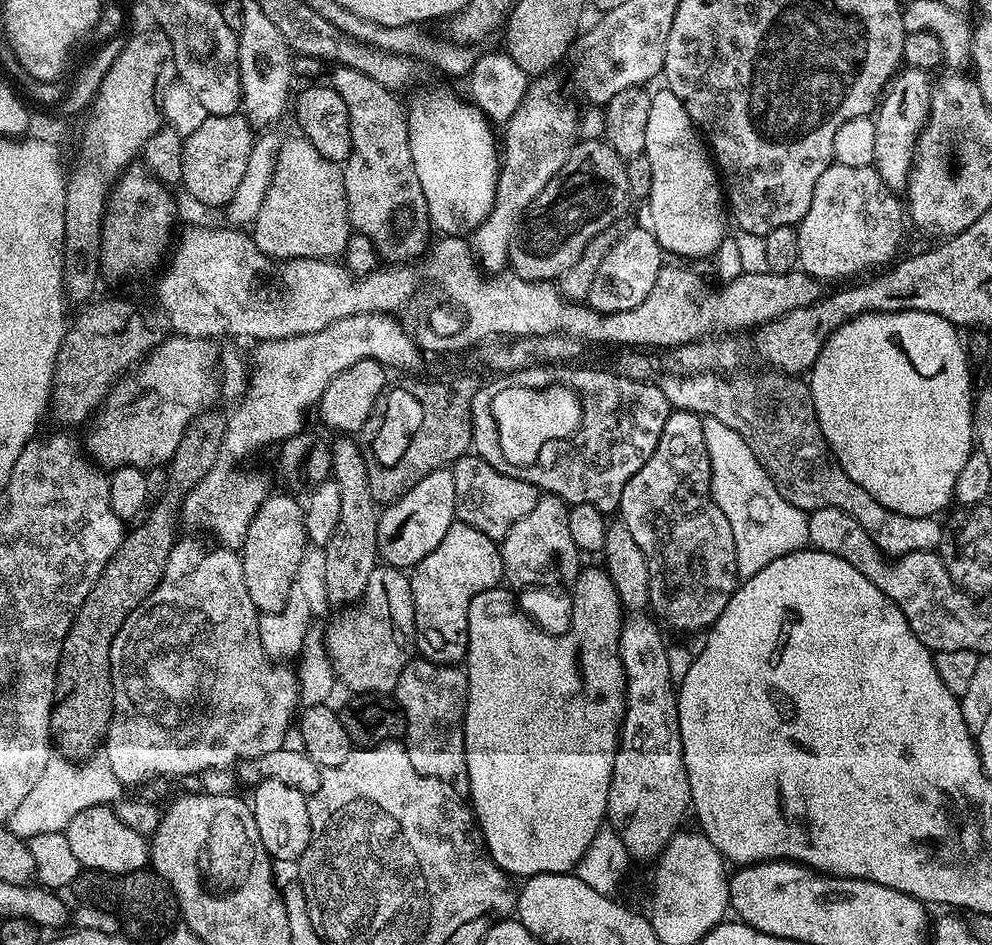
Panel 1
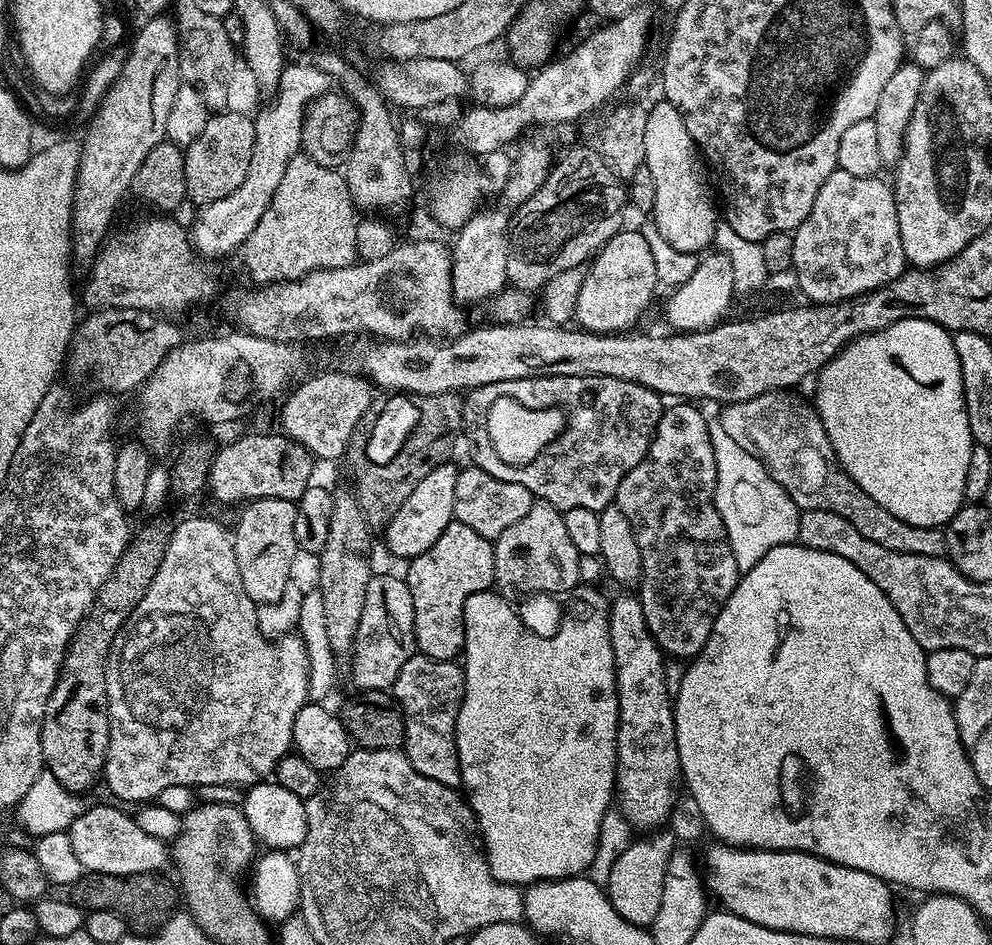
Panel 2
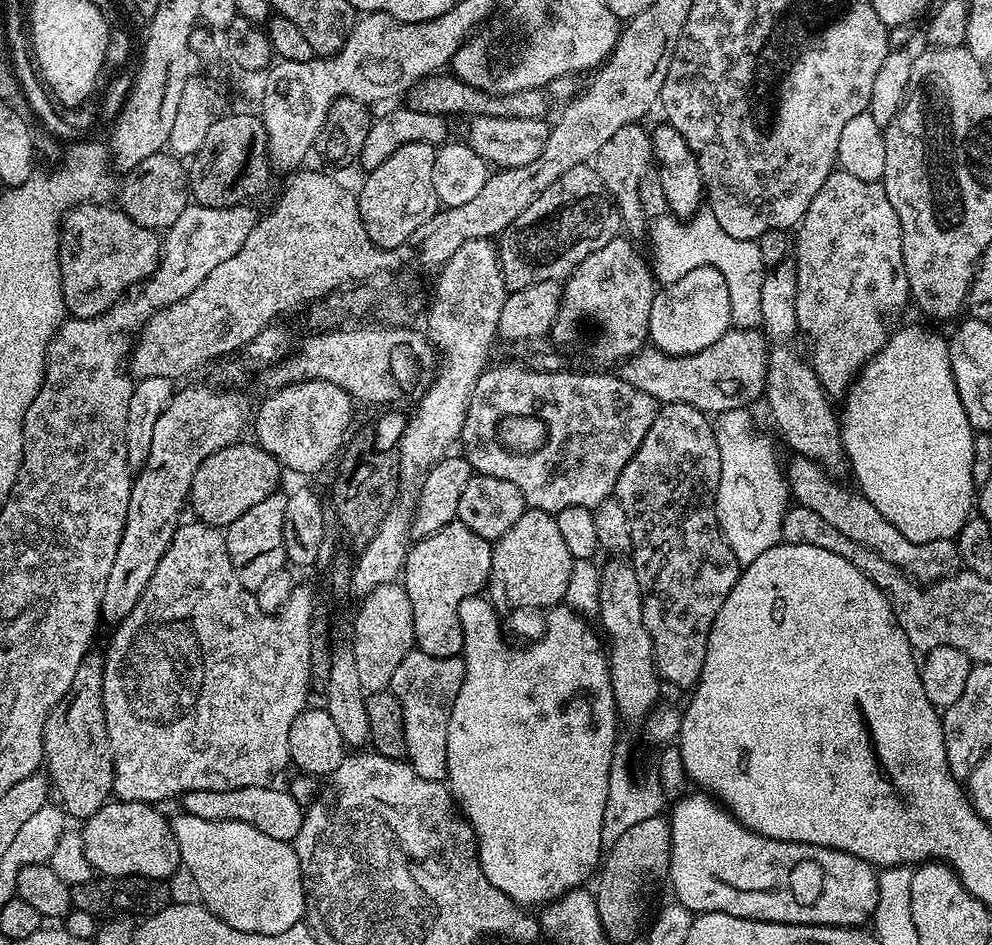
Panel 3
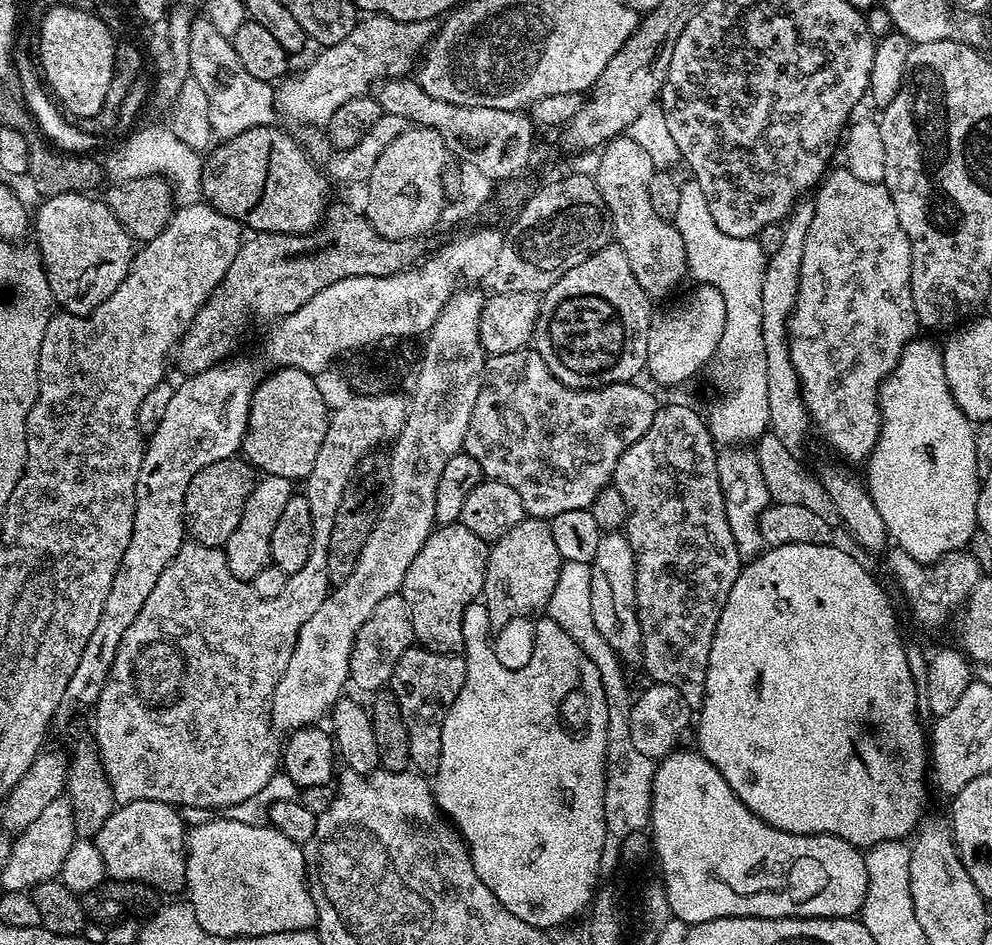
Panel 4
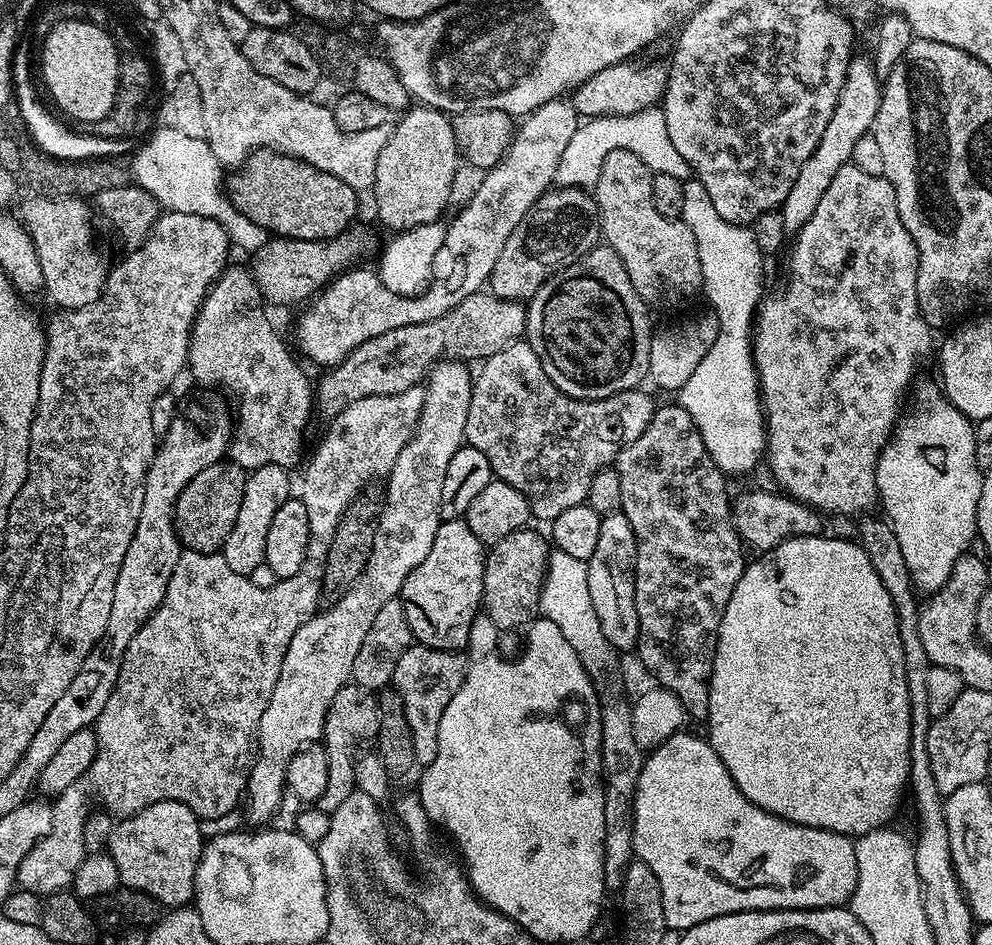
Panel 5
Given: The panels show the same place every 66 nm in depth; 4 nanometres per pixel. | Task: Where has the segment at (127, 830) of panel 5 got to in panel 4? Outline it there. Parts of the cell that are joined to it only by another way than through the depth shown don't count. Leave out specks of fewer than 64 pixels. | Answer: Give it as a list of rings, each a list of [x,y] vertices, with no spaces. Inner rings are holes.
[[[135,800],[129,804],[116,806],[95,836],[105,873],[113,880],[130,880],[148,884],[161,893],[176,892],[179,888],[181,891],[185,887],[184,875],[188,849],[186,847],[186,823],[184,824],[183,818],[180,817],[180,812],[179,807],[153,800]]]

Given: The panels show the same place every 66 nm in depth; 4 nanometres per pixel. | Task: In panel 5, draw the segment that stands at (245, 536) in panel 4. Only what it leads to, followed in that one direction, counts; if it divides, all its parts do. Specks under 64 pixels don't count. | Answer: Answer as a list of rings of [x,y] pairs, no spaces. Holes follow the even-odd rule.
[[[262,466],[247,473],[241,509],[238,510],[234,528],[222,549],[222,554],[234,574],[251,576],[254,570],[258,570],[258,566],[265,563],[266,533],[270,530],[270,522],[273,521],[274,514],[278,514],[282,502],[286,502],[293,495],[292,480],[288,476],[291,476],[289,469],[278,466]]]

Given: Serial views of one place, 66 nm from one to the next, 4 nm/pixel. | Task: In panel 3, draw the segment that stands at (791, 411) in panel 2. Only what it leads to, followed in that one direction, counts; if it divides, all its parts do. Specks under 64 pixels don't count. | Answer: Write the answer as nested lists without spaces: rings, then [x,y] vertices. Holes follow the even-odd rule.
[[[796,458],[793,461],[793,464],[786,468],[791,499],[801,508],[809,508],[814,510],[814,514],[822,514],[822,518],[826,518],[830,526],[838,526],[838,530],[842,530],[846,538],[882,554],[882,558],[886,558],[888,562],[894,562],[894,566],[898,566],[903,572],[907,572],[909,576],[920,582],[935,582],[949,575],[957,567],[955,539],[915,544],[910,538],[906,538],[906,534],[902,534],[902,530],[898,530],[898,526],[886,522],[886,518],[882,518],[882,514],[874,510],[874,506],[860,491],[853,490],[851,487],[843,488],[836,481],[839,479],[829,475],[815,460]]]

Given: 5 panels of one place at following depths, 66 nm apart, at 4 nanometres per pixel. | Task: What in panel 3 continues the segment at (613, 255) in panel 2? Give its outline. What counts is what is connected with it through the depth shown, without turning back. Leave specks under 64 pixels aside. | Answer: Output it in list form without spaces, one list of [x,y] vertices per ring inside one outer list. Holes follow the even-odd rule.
[[[625,238],[606,242],[602,250],[594,250],[584,259],[571,276],[563,281],[560,294],[560,309],[552,326],[551,339],[560,344],[584,344],[588,356],[620,356],[627,358],[639,352],[649,339],[651,303],[658,291],[653,269],[640,257],[640,252]]]

